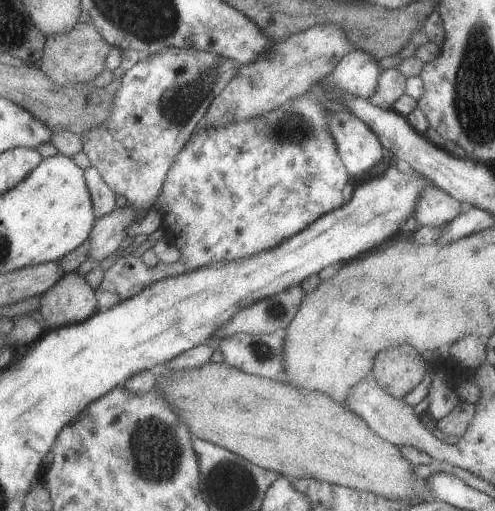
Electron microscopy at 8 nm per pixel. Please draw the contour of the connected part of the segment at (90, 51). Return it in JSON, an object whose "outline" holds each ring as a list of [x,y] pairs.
{"outline":[[[93,21],[79,22],[68,34],[50,34],[47,37],[45,55],[39,65],[59,85],[90,83],[106,69],[107,58],[113,48]]]}

